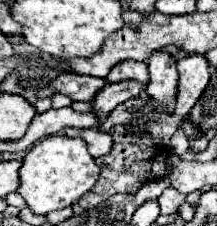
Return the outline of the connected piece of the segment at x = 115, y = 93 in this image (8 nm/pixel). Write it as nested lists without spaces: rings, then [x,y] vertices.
[[[123,81],[123,83],[115,83],[115,85],[109,85],[109,83],[107,83],[107,85],[95,95],[95,99],[91,101],[91,105],[93,105],[91,111],[97,115],[99,123],[103,123],[103,121],[107,119],[107,115],[109,115],[119,103],[123,103],[123,101],[139,95],[139,91],[141,91],[143,87],[145,87],[145,85],[141,85],[141,83],[137,83],[137,81]]]

